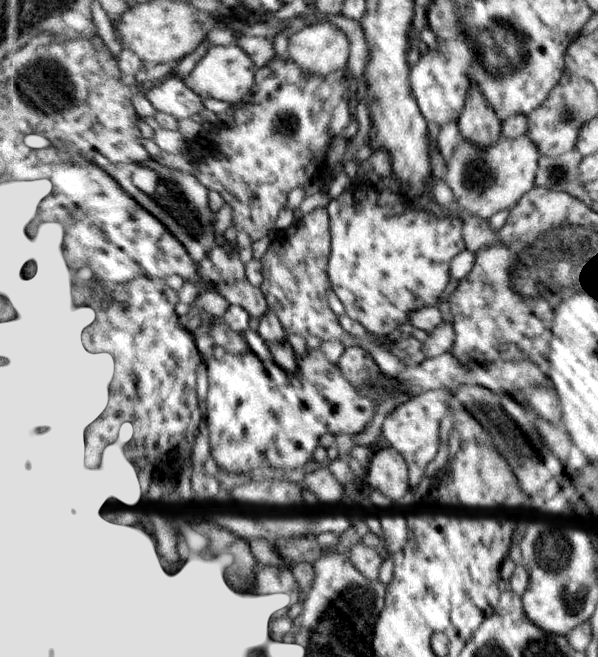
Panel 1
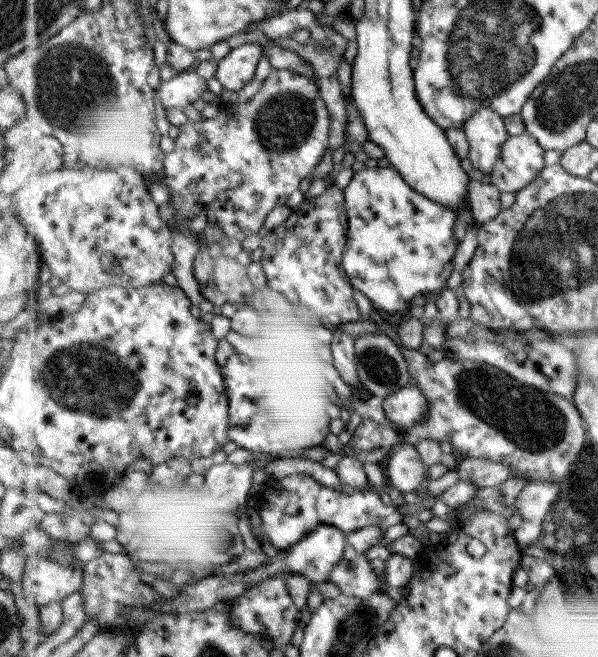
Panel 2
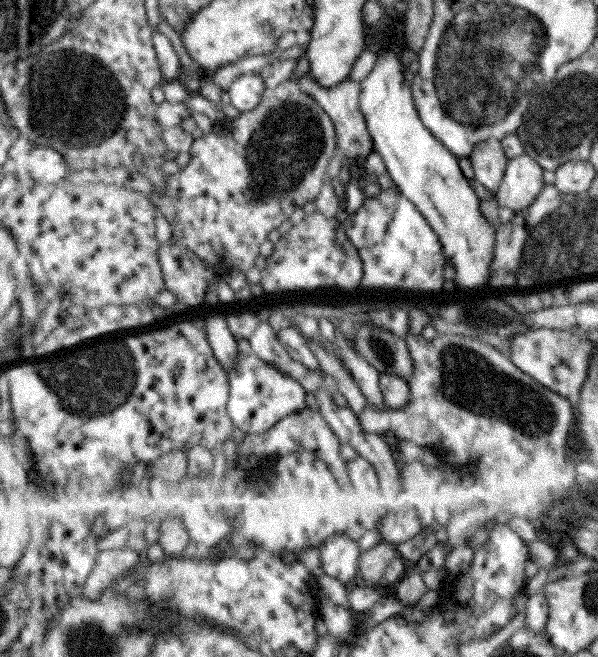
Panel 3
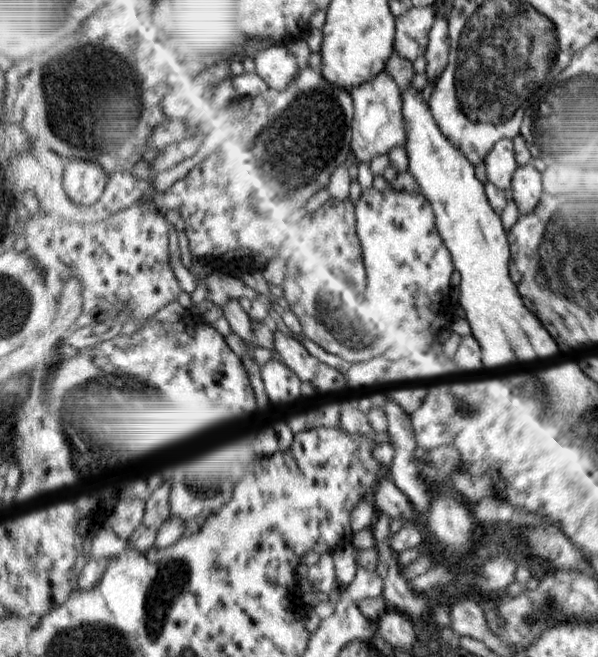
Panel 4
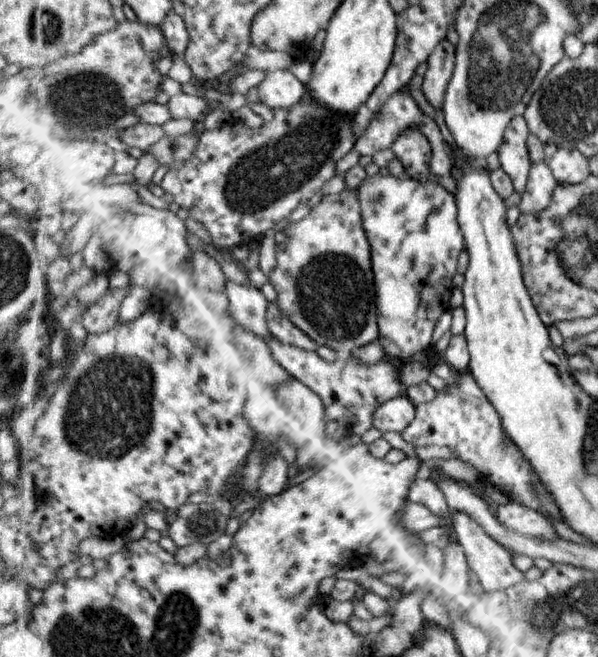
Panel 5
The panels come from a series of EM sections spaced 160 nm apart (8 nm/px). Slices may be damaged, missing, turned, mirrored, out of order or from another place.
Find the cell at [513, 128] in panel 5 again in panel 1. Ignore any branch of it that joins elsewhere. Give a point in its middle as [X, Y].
[479, 123]

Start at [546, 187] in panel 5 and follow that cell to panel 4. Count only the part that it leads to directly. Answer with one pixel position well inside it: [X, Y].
[527, 186]

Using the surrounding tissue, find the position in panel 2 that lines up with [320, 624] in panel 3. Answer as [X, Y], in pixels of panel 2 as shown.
[314, 631]

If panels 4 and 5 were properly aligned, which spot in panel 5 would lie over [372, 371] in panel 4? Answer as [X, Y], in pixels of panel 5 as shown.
[356, 357]

